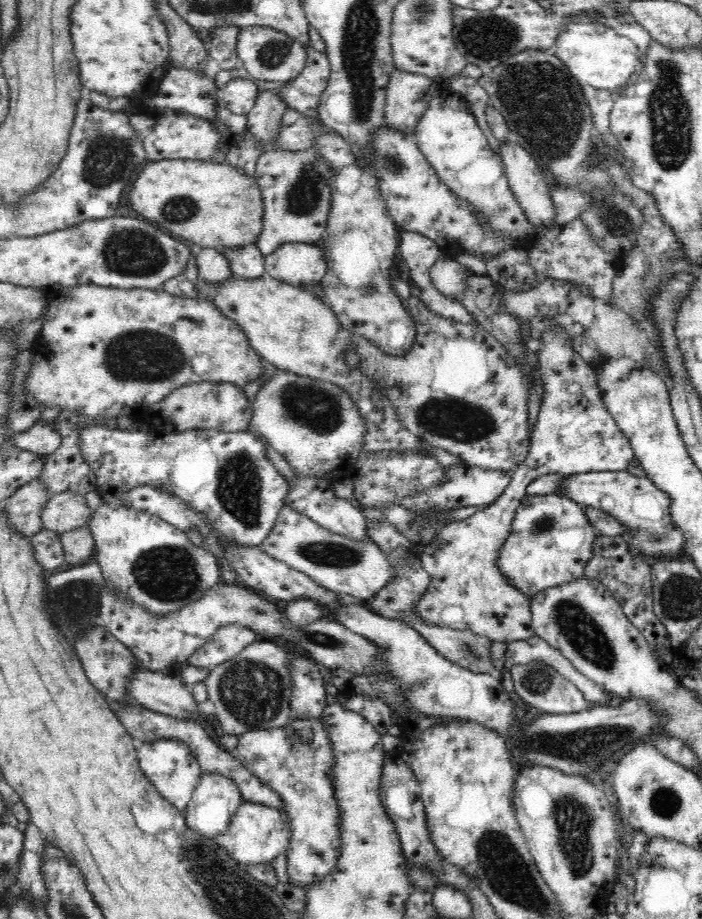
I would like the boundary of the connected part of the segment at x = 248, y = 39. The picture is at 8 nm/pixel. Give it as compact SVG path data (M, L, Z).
M269 26L241 28L237 39L237 55L254 78L277 82L278 85L293 81L307 64L306 47L290 39L285 32Z

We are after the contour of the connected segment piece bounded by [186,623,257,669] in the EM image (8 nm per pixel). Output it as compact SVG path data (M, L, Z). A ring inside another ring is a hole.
M242 624L221 626L204 646L188 657L186 664L213 669L234 658L243 648L256 640L256 633Z

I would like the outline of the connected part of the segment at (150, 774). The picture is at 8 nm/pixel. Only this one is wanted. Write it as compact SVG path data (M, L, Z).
M161 738L138 743L137 759L144 776L156 787L156 790L181 813L187 809L189 800L203 772L196 755L180 739Z

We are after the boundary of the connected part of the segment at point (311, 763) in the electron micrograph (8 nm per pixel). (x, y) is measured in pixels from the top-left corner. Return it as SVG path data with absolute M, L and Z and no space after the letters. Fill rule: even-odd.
M320 716L304 718L270 731L246 732L238 737L233 754L244 768L269 784L284 801L284 810L280 812L290 823L290 843L285 853L288 880L302 888L322 880L340 856L341 820L331 777L333 752L329 740Z

